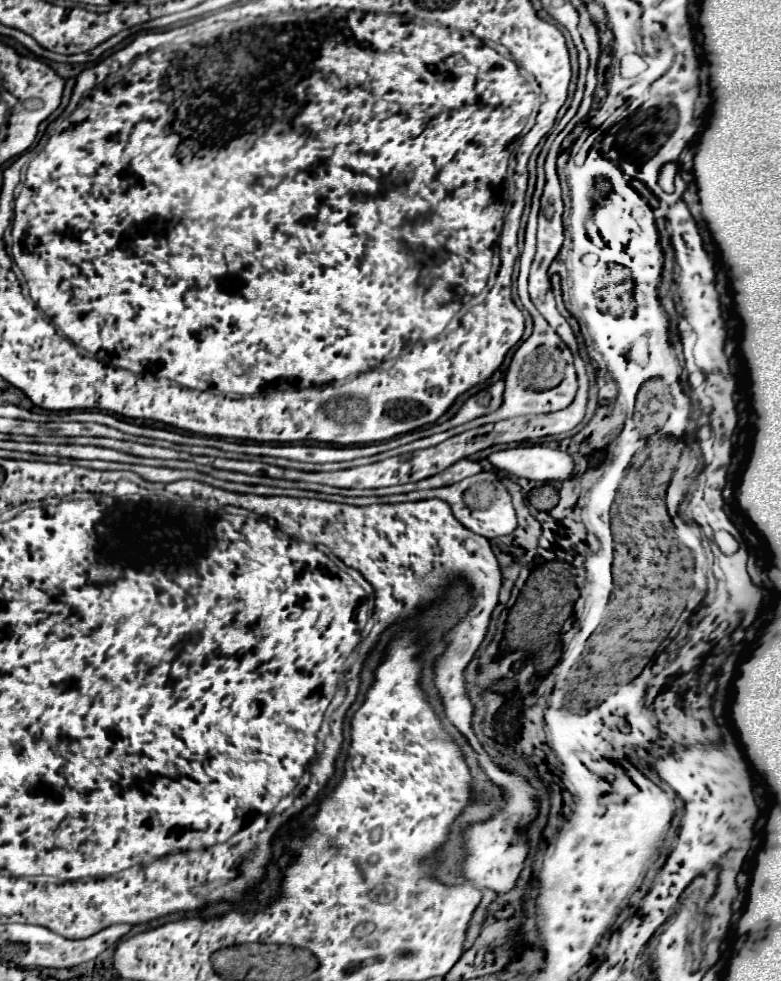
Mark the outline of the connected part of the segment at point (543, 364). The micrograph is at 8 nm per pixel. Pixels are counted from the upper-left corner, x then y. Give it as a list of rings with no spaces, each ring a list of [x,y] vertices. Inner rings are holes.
[[[528,222],[526,226],[526,238],[524,238],[524,250],[520,254],[520,276],[518,276],[518,294],[520,294],[520,300],[524,304],[524,308],[532,314],[534,318],[534,332],[530,334],[530,338],[526,342],[522,342],[522,346],[514,352],[512,356],[512,362],[508,366],[508,372],[506,372],[506,390],[504,390],[504,400],[502,400],[502,406],[492,412],[492,414],[486,414],[486,416],[480,416],[472,422],[466,422],[462,426],[456,426],[456,428],[450,428],[446,432],[438,432],[438,434],[432,434],[432,436],[426,436],[426,438],[420,438],[420,440],[414,440],[410,444],[400,446],[398,448],[382,452],[373,456],[354,459],[352,461],[337,462],[337,463],[324,463],[324,464],[313,464],[307,462],[293,461],[285,458],[276,458],[270,456],[251,456],[246,454],[235,454],[233,452],[226,452],[214,447],[202,447],[202,446],[189,446],[189,445],[178,445],[167,441],[159,441],[159,446],[165,448],[172,448],[177,451],[184,451],[192,455],[206,455],[213,457],[229,458],[229,459],[240,459],[240,460],[254,460],[268,463],[271,465],[279,466],[282,468],[290,468],[301,471],[338,471],[344,470],[356,466],[366,465],[378,462],[380,460],[407,454],[418,450],[418,448],[428,448],[428,446],[434,446],[434,444],[440,444],[442,440],[454,436],[454,434],[460,434],[464,430],[470,430],[470,428],[476,428],[476,426],[482,426],[482,424],[488,424],[488,422],[498,422],[498,420],[504,420],[504,418],[512,418],[512,416],[526,416],[526,414],[542,414],[542,412],[556,412],[556,410],[562,410],[566,408],[572,400],[574,400],[574,394],[576,394],[576,372],[574,372],[574,364],[572,364],[572,354],[568,350],[568,346],[560,340],[560,336],[548,326],[548,322],[542,318],[542,314],[534,308],[534,304],[530,302],[530,296],[528,296],[528,270],[530,270],[530,264],[534,260],[534,252],[536,252],[536,232],[532,232],[532,224]],[[550,390],[550,398],[532,398],[540,392],[546,392]]]

